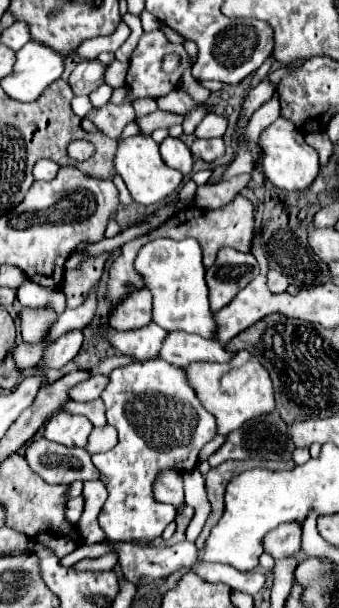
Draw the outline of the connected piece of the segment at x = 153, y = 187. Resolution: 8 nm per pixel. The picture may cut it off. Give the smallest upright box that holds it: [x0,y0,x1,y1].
[115,135,183,205]

